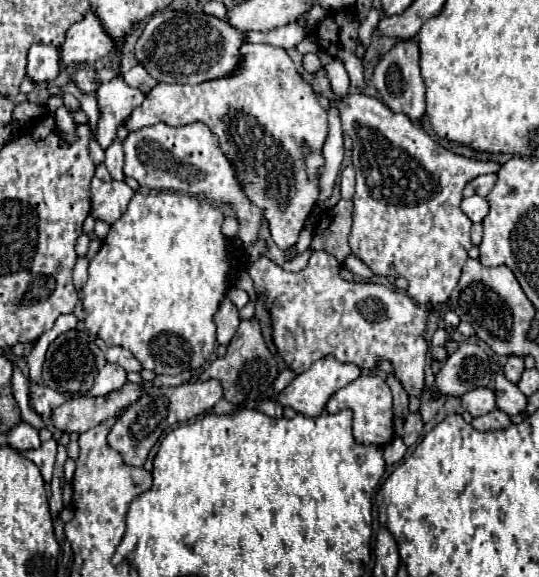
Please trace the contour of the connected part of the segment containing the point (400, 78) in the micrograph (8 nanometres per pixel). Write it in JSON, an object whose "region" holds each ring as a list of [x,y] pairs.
{"region":[[[399,42],[393,46],[377,64],[373,72],[373,82],[377,90],[383,96],[383,102],[393,110],[393,112],[403,112],[411,120],[419,122],[423,112],[425,112],[425,84],[419,74],[419,46],[417,42]]]}

